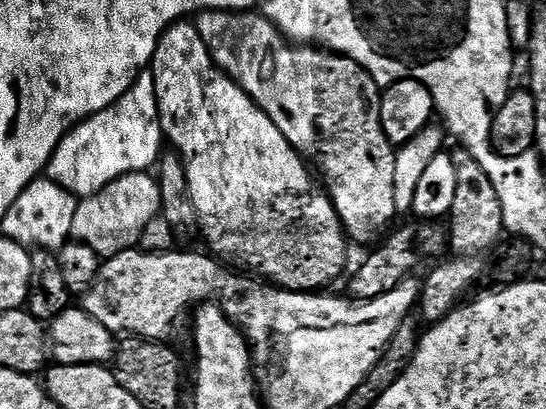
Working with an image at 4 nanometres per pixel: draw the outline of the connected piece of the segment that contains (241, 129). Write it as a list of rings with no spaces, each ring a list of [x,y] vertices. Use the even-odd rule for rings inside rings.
[[[181,20],[169,26],[160,38],[158,48],[154,52],[150,63],[151,73],[157,75],[156,79],[156,99],[160,101],[160,129],[163,137],[173,142],[175,153],[180,155],[180,161],[184,165],[184,171],[188,177],[188,191],[192,197],[192,203],[196,209],[199,229],[202,231],[202,238],[212,245],[211,253],[221,259],[229,258],[232,262],[237,262],[240,266],[245,266],[248,270],[257,270],[261,274],[261,279],[275,284],[277,287],[297,292],[320,292],[328,286],[344,270],[344,265],[348,262],[349,239],[344,233],[344,225],[340,223],[340,213],[336,210],[335,204],[323,189],[316,187],[316,182],[312,179],[312,174],[307,170],[305,159],[291,146],[278,132],[274,120],[262,112],[260,105],[244,91],[235,80],[224,73],[212,59],[211,52],[206,48],[202,36],[198,32],[195,21]]]

